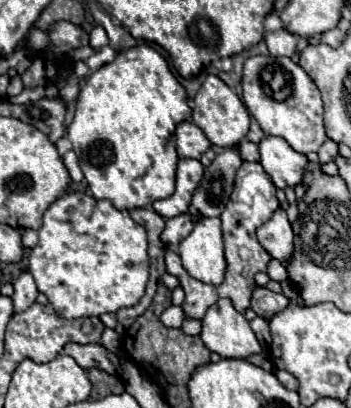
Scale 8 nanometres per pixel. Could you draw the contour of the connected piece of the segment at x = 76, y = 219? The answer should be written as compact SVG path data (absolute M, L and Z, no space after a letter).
M66 193L44 213L44 223L38 229L38 235L40 241L30 253L30 271L38 291L48 297L50 305L60 317L76 319L116 313L118 309L132 307L142 299L150 277L146 229L134 223L126 211L114 209L110 201L98 201L84 193Z

